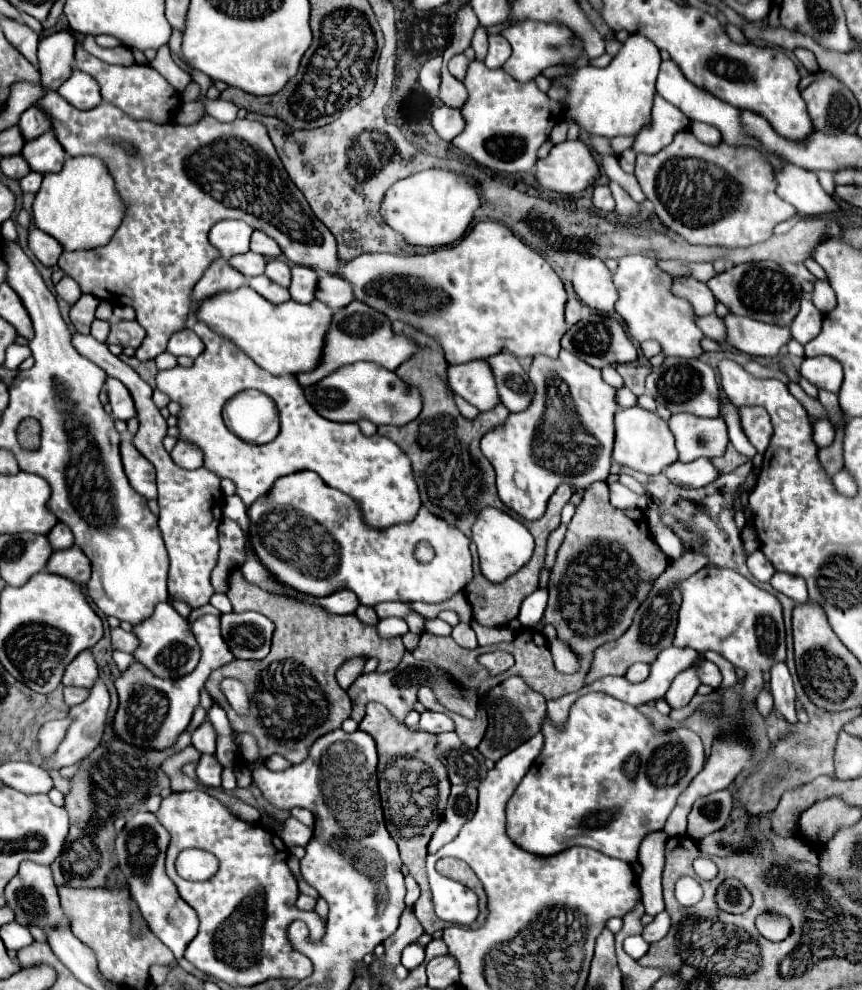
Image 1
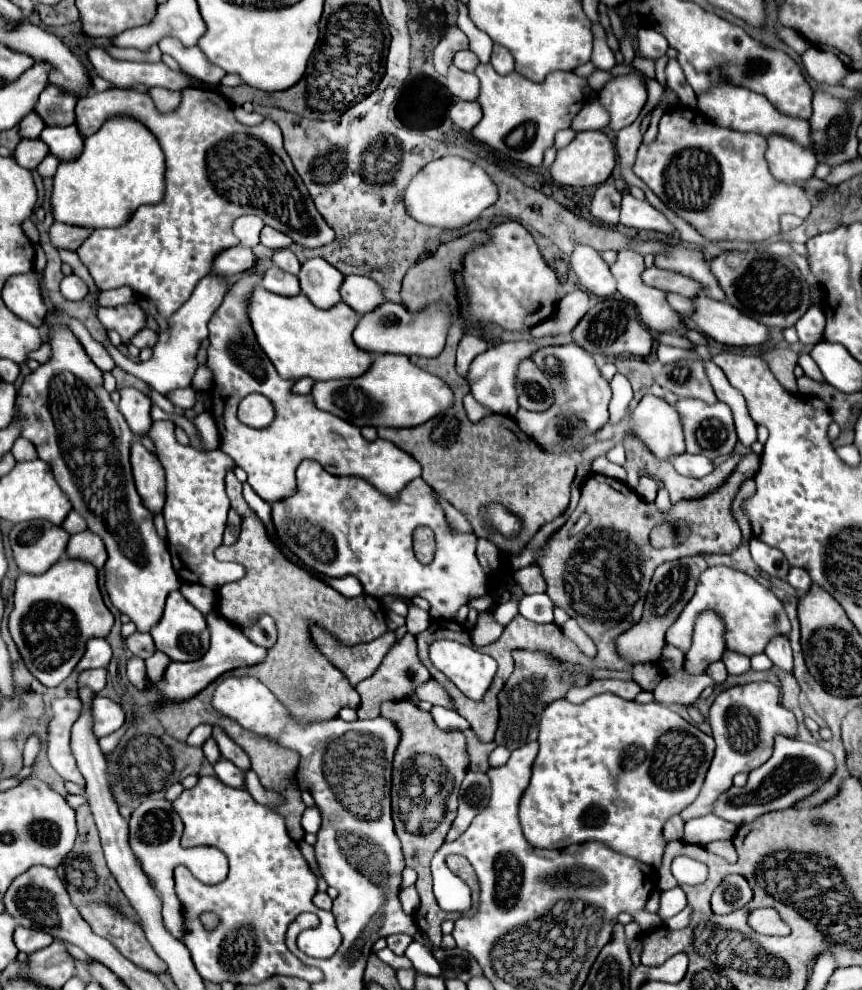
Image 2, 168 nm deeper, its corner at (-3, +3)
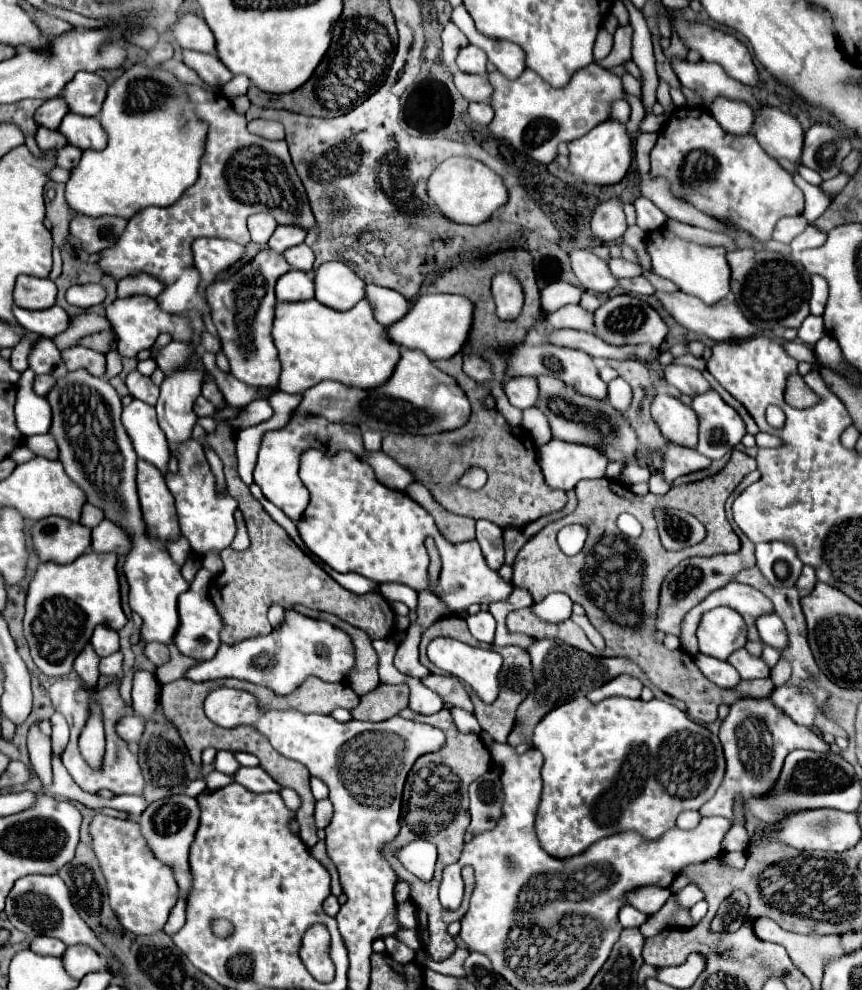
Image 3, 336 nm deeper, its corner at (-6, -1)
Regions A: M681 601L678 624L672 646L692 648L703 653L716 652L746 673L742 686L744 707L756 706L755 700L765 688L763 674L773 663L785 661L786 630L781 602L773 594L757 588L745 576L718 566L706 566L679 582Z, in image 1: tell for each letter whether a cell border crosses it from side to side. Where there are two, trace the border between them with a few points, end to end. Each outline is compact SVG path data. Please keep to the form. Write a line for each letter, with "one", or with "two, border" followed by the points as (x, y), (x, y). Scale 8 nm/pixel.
A: one

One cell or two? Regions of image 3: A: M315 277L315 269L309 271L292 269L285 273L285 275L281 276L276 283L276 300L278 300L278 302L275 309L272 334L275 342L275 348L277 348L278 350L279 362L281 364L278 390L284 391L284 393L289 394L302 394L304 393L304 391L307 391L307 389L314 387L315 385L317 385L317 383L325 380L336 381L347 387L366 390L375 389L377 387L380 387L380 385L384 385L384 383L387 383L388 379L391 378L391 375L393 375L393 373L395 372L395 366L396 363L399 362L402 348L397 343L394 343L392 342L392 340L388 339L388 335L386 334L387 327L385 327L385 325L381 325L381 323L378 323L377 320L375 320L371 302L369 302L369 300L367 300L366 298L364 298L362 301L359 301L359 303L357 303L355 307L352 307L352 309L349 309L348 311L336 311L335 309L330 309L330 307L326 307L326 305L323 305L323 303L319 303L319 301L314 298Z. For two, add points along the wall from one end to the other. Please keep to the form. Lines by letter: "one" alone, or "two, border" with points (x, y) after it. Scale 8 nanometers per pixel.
A: two, border (313, 298), (295, 301), (278, 302)

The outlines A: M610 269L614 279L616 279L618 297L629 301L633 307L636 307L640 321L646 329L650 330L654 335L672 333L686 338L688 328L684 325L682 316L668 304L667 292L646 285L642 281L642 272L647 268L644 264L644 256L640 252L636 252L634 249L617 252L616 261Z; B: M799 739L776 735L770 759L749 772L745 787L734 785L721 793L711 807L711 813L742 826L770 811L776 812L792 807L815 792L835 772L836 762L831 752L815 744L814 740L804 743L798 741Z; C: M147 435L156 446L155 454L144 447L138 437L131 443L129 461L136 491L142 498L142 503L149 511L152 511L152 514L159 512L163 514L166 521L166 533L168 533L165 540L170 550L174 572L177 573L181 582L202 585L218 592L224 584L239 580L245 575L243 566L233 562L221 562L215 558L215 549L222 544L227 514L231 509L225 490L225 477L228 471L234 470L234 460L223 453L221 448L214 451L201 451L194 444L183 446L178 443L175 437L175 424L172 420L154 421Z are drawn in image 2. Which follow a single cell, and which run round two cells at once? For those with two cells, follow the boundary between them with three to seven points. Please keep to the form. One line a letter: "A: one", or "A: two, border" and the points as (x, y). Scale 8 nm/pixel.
A: one
B: one
C: two, border (155, 453), (164, 471), (164, 503), (161, 511)

